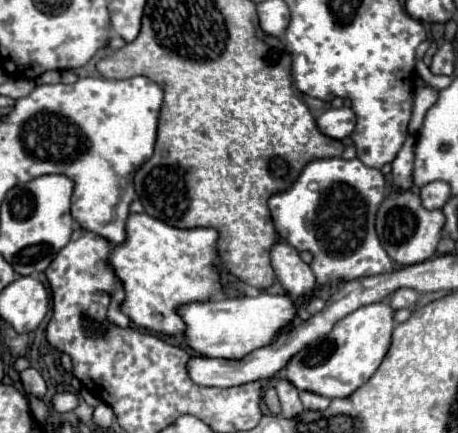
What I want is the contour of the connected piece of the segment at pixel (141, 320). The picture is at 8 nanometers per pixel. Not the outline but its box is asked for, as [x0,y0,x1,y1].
[109,214,223,336]

